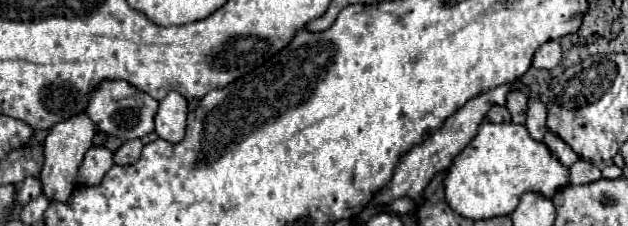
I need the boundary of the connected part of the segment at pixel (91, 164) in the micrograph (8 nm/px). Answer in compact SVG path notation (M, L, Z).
M92 147L84 155L84 161L78 169L78 181L84 185L98 185L112 165L114 165L114 159L112 159L110 149Z

